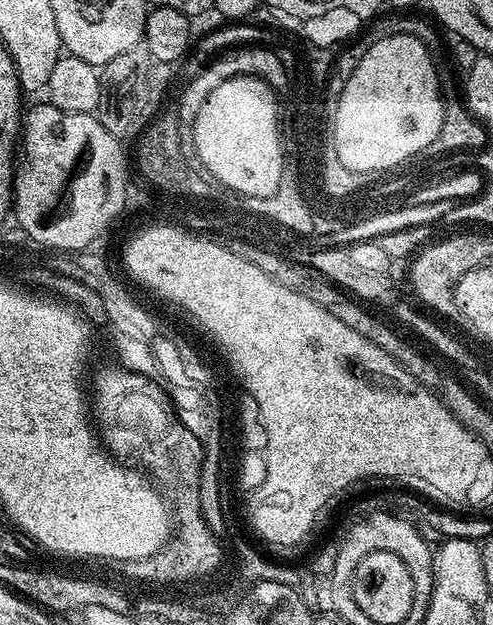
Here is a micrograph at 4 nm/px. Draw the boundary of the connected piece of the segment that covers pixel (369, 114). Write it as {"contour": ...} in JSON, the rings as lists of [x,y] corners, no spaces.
{"contour":[[[390,35],[384,40],[377,41],[369,53],[358,56],[359,64],[352,76],[347,79],[344,85],[344,92],[340,94],[338,106],[338,124],[333,128],[336,143],[337,157],[341,159],[341,164],[345,168],[355,170],[357,173],[369,174],[371,172],[387,173],[390,167],[399,167],[406,159],[411,159],[414,155],[419,155],[422,151],[426,152],[431,143],[442,129],[443,109],[445,104],[444,97],[439,96],[439,79],[435,76],[435,63],[432,52],[428,50],[421,40],[412,35]]]}

